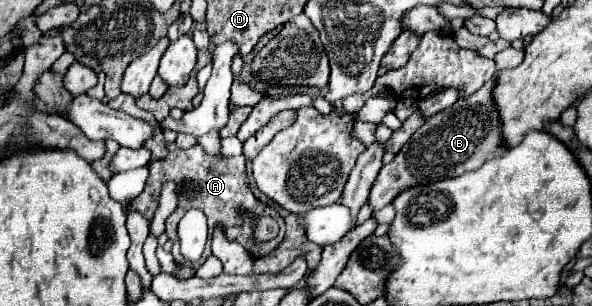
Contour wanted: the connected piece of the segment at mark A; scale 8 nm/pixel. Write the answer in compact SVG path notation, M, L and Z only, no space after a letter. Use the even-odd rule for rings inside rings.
M120 94L116 96L114 100L108 102L110 108L116 108L116 110L122 110L130 116L138 116L140 120L148 120L154 128L154 136L150 140L146 140L144 148L152 152L152 158L148 162L148 168L150 168L150 176L148 176L148 182L146 182L144 192L130 202L130 210L134 212L140 212L142 216L146 216L148 220L154 218L154 213L156 212L159 196L164 186L164 182L168 180L174 180L176 186L178 186L178 208L166 218L166 234L168 238L172 240L173 246L171 253L178 264L188 263L185 258L182 258L179 249L179 242L176 239L176 224L180 222L180 218L186 214L186 210L190 208L200 208L204 214L206 214L208 223L208 240L206 242L206 247L204 249L204 254L198 262L192 264L192 268L196 270L208 256L212 255L211 241L212 234L216 228L220 228L222 232L226 232L228 238L236 240L238 244L242 244L254 258L258 256L264 256L266 252L274 250L282 238L284 238L284 220L280 218L278 210L274 210L272 206L266 206L262 204L260 200L254 198L250 186L248 186L248 178L246 178L246 166L244 166L244 156L232 156L228 160L218 160L218 158L212 158L208 156L198 144L188 148L188 150L180 150L176 148L176 144L170 144L164 140L158 124L154 122L154 116L150 116L150 112L144 112L142 108L136 106L134 98L132 96L126 96L126 94ZM262 216L272 216L278 224L280 224L280 234L274 238L274 240L268 240L268 242L254 242L254 228L258 226L258 220Z

